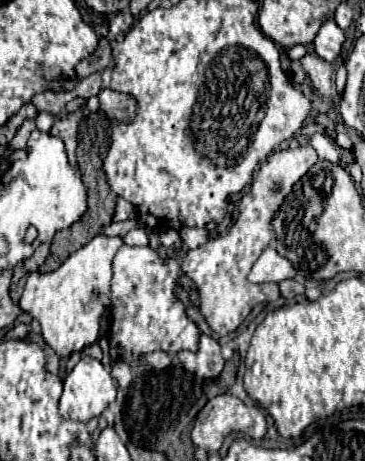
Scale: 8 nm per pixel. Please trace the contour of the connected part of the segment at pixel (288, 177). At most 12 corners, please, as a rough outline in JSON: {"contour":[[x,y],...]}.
{"contour":[[311,145],[275,151],[227,231],[181,259],[199,309],[225,337],[279,299],[249,283],[271,219],[317,163]]}

